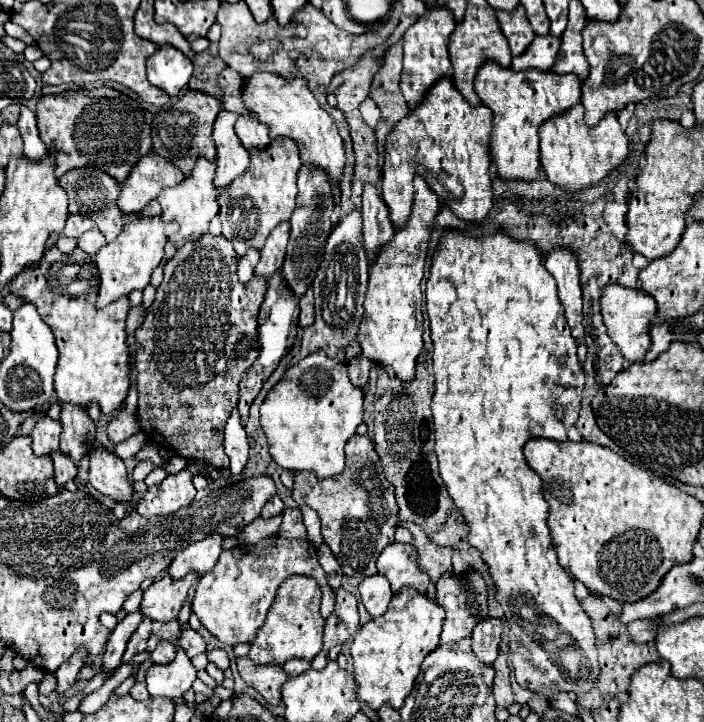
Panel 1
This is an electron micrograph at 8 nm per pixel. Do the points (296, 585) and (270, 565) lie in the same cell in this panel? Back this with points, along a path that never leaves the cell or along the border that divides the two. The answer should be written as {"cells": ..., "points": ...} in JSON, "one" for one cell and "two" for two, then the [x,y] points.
{"cells":"two","points":[[268,614],[269,608],[274,599],[276,599],[280,585],[290,575],[307,575],[317,580],[318,587],[321,587],[320,613],[322,616]]}

